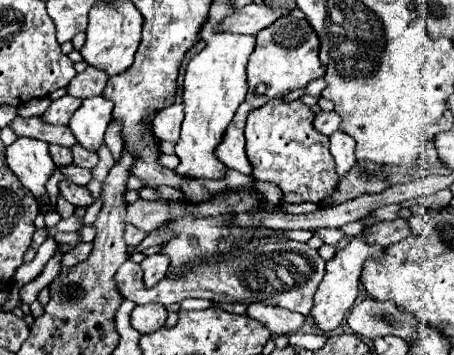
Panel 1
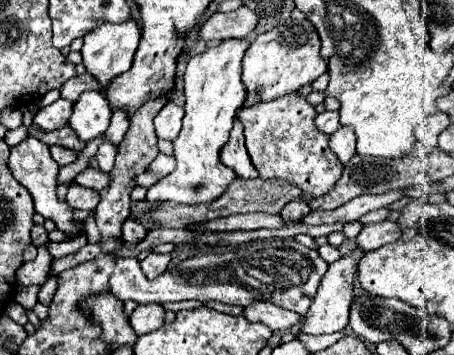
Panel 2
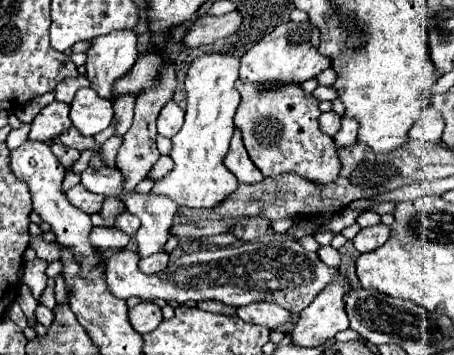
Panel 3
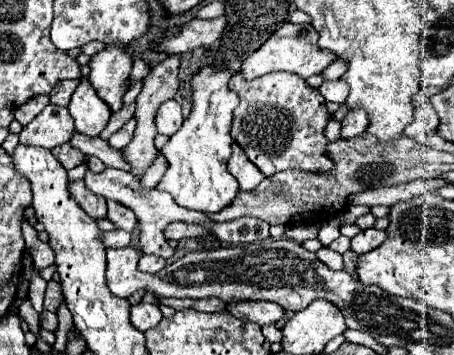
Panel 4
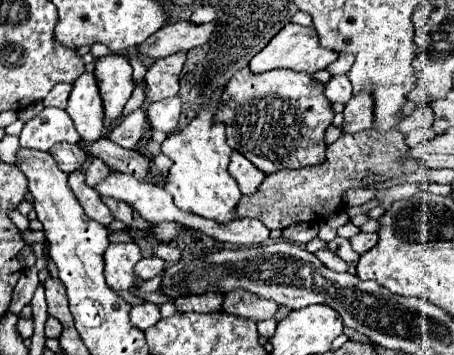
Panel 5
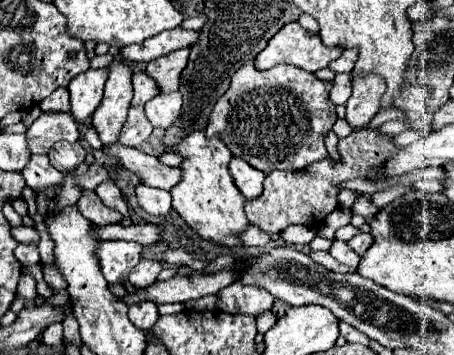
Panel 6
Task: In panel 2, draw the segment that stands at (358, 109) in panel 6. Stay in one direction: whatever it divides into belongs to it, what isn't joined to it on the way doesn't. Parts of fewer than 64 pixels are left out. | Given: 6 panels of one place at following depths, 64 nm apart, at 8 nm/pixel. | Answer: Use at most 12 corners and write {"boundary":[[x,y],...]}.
{"boundary":[[350,128],[330,136],[330,150],[346,166],[354,156],[356,138]]}

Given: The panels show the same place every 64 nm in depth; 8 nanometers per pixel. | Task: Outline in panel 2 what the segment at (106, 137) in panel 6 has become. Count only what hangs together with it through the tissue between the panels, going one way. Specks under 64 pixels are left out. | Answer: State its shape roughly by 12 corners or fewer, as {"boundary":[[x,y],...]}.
{"boundary":[[100,22],[84,36],[84,66],[100,84],[132,66],[140,26]]}

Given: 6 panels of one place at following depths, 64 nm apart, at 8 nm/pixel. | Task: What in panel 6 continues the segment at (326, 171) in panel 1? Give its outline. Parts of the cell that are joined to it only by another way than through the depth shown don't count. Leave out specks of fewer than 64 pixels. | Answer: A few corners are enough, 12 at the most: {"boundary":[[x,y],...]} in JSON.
{"boundary":[[248,62],[206,136],[264,174],[328,156],[332,82]]}

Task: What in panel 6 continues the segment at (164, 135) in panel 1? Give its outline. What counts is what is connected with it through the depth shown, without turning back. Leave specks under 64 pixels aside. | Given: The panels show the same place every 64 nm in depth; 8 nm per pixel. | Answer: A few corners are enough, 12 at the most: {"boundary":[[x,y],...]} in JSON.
{"boundary":[[180,92],[146,102],[154,128],[170,128],[182,108]]}

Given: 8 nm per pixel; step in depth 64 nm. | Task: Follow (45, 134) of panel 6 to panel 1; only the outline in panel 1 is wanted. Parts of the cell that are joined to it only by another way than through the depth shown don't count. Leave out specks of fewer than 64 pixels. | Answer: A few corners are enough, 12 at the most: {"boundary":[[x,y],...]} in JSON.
{"boundary":[[66,94],[50,104],[44,120],[68,124],[84,100]]}

